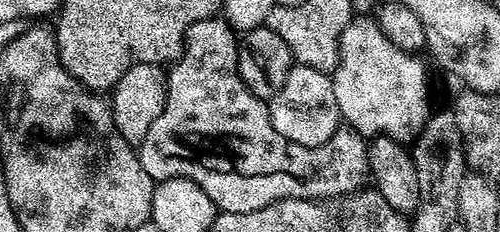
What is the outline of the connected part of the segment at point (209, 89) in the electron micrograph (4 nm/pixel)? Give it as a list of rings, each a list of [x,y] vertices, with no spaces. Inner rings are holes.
[[[213,17],[202,21],[194,21],[194,25],[190,25],[184,51],[180,54],[179,59],[171,64],[170,70],[167,72],[168,96],[164,102],[162,113],[158,117],[158,121],[154,121],[154,125],[150,125],[150,133],[146,133],[144,140],[138,144],[138,154],[142,161],[142,167],[146,169],[149,177],[154,181],[162,179],[189,179],[194,181],[194,185],[201,187],[206,193],[206,197],[210,197],[210,201],[214,201],[217,209],[221,212],[229,211],[230,213],[250,213],[271,203],[277,203],[279,199],[337,199],[340,195],[350,195],[354,191],[361,190],[369,182],[368,143],[365,136],[358,134],[353,127],[341,125],[334,133],[334,137],[330,137],[330,141],[326,141],[320,147],[307,147],[306,145],[298,145],[294,141],[286,141],[286,137],[282,137],[282,133],[278,133],[278,129],[272,127],[272,122],[268,116],[267,102],[254,97],[254,93],[250,93],[250,89],[246,89],[246,85],[236,68],[237,65],[238,35],[226,18]]]

